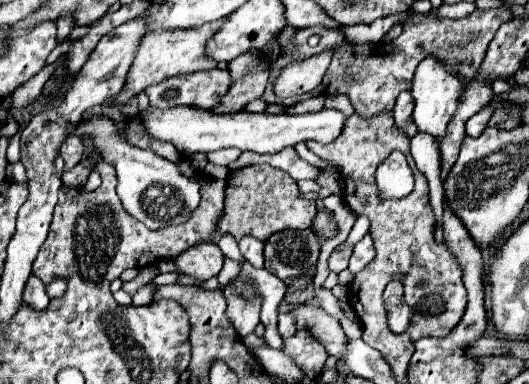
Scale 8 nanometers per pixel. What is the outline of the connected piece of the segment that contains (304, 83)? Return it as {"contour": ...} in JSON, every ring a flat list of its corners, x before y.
{"contour":[[327,50,327,52,315,54,307,60,289,64,275,80,273,92,277,96,297,96,297,94,315,90,321,84,321,78,323,78,329,62,331,62,331,52]]}

